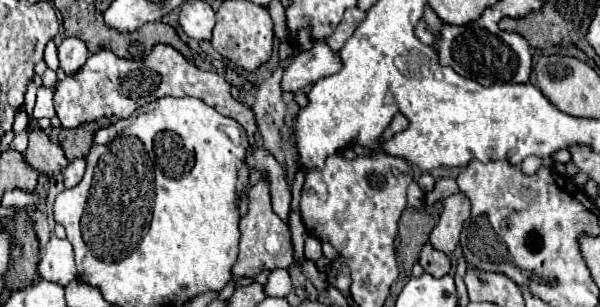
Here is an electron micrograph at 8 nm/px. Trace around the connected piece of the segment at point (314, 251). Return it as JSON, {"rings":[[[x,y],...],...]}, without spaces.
{"rings":[[[308,237],[306,245],[304,245],[304,255],[312,261],[316,261],[318,257],[322,257],[322,249],[320,249],[320,241],[316,237]]]}

